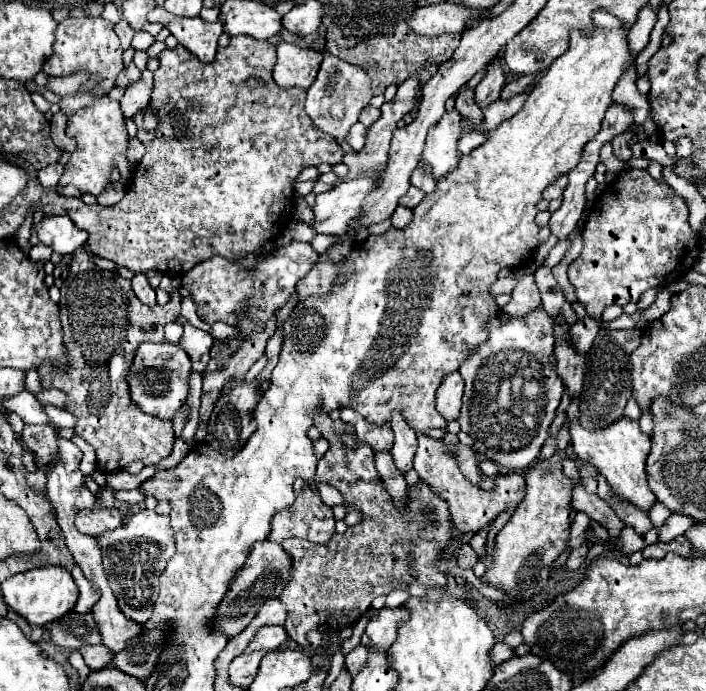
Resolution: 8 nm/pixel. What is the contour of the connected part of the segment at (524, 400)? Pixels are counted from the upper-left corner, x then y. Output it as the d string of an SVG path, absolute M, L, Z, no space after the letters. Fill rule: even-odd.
M542 306L526 318L506 318L506 314L498 314L490 320L490 340L460 366L460 374L466 382L462 410L458 416L460 428L474 440L472 448L476 452L498 462L502 468L528 468L538 458L560 404L564 386L556 372L554 334L550 322L552 318Z

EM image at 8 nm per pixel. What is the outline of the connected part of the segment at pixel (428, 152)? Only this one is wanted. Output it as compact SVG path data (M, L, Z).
M444 114L438 126L426 136L426 146L420 158L420 166L432 170L432 178L438 182L450 170L458 168L460 152L456 142L460 138L460 114Z

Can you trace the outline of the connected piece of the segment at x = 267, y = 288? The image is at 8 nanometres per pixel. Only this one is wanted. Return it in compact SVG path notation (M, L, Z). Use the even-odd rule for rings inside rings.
M292 240L288 246L276 248L272 254L262 258L256 264L256 270L252 272L242 270L236 262L230 262L222 256L212 256L196 264L192 270L188 270L182 276L182 286L190 290L200 320L208 324L216 320L234 324L232 312L238 312L242 308L246 308L252 318L258 318L258 322L266 322L266 318L270 318L270 310L278 310L288 300L288 296L294 292L296 282L302 280L316 262L318 262L318 252L312 248L312 244ZM248 296L252 298L250 304L246 302Z

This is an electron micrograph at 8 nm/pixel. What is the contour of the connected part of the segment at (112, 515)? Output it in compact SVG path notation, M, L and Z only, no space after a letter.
M96 502L94 510L82 510L78 512L78 518L76 518L76 526L82 534L90 534L90 536L100 536L104 532L110 532L110 530L116 530L120 528L124 522L122 522L122 516L116 508L112 510L106 510L100 506L100 502Z

